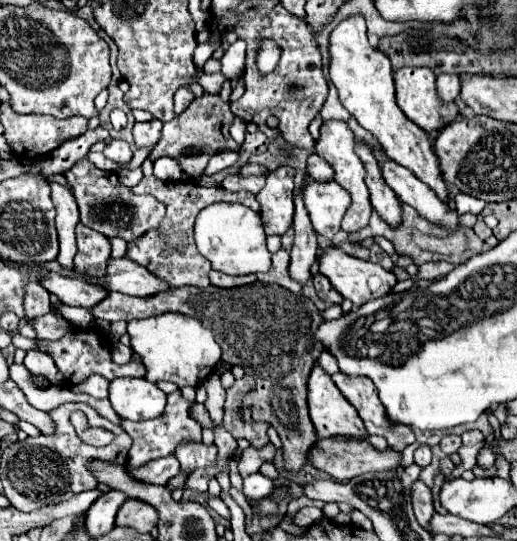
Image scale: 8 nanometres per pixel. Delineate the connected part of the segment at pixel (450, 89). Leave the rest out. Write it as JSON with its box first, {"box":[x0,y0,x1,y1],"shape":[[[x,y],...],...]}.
{"box":[437,76,461,102],"shape":[[[437,76],[437,94],[445,100],[445,102],[453,102],[459,92],[461,92],[461,82],[459,76]]]}

